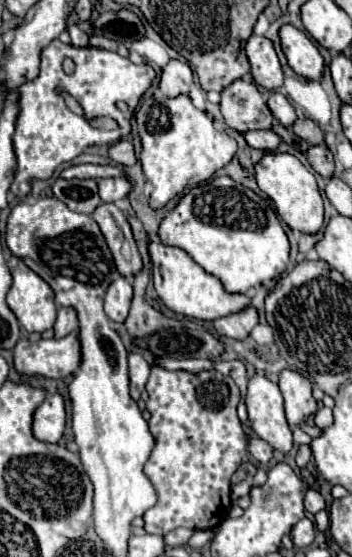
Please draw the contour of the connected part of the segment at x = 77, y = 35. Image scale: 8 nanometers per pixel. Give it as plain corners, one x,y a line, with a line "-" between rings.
67,25
67,31
69,31
71,43
75,47
87,47
89,45
89,35
85,31
81,31
77,25

